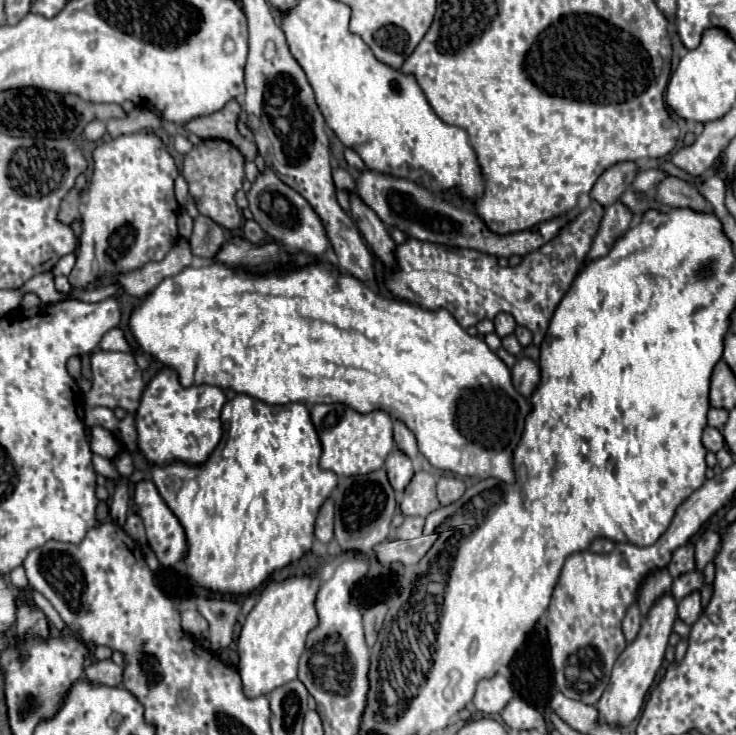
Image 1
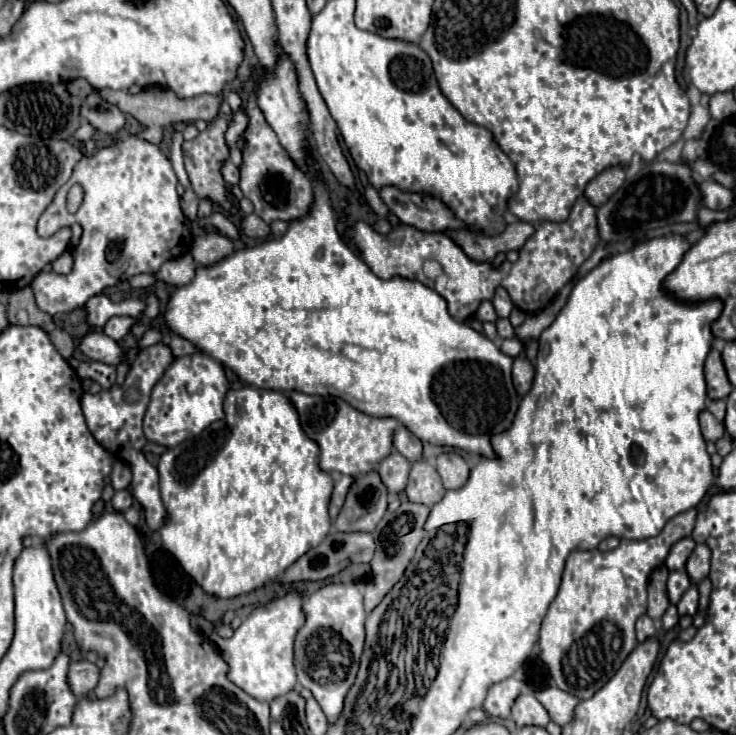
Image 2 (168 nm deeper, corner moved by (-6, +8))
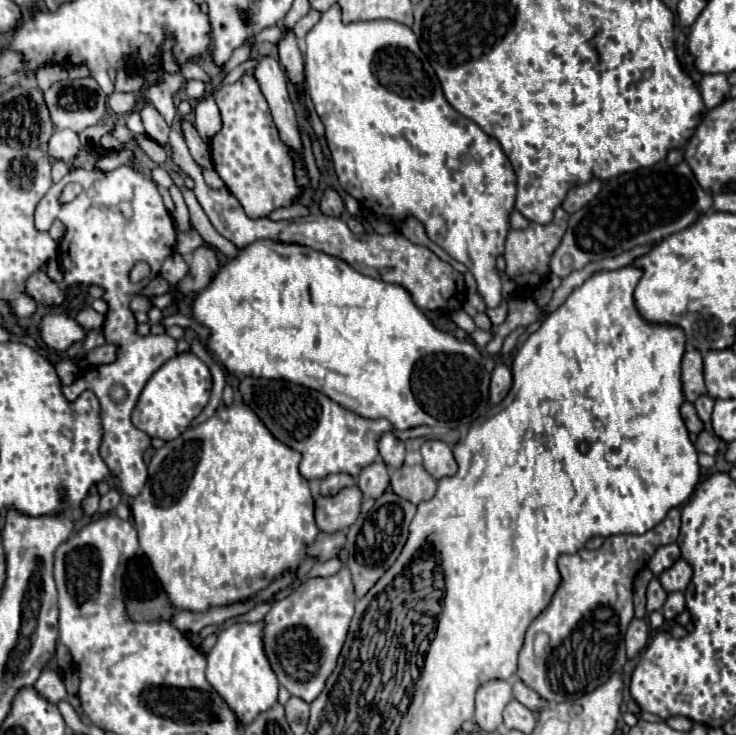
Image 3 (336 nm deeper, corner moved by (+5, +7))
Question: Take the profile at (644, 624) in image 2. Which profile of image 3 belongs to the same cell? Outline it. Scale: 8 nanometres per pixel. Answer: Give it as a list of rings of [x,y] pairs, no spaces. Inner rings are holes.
[[[632,619],[626,631],[626,653],[628,657],[636,657],[648,643],[648,625],[644,619]]]

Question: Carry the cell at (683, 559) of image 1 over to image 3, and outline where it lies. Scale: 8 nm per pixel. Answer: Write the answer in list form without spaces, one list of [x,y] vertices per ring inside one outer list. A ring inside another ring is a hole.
[[[676,543],[670,545],[662,545],[660,549],[656,549],[656,553],[652,555],[648,567],[652,569],[654,575],[660,575],[664,569],[668,569],[676,559],[680,559],[680,547]]]

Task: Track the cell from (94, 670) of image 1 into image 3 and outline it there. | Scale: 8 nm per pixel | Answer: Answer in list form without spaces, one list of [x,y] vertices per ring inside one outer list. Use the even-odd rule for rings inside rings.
[[[44,669],[34,687],[44,699],[52,703],[60,703],[62,699],[66,699],[66,685],[58,669]]]

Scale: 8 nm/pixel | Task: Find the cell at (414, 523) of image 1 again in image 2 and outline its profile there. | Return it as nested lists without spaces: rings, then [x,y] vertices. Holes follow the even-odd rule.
[[[407,498],[401,500],[401,506],[395,512],[387,512],[381,522],[377,524],[377,528],[371,532],[373,540],[375,540],[375,554],[371,564],[371,574],[373,578],[365,584],[365,612],[371,612],[371,608],[375,608],[375,604],[379,604],[379,600],[397,584],[397,580],[403,576],[407,564],[411,562],[417,544],[421,542],[421,538],[425,536],[423,524],[429,516],[429,506],[425,504],[413,504]]]

